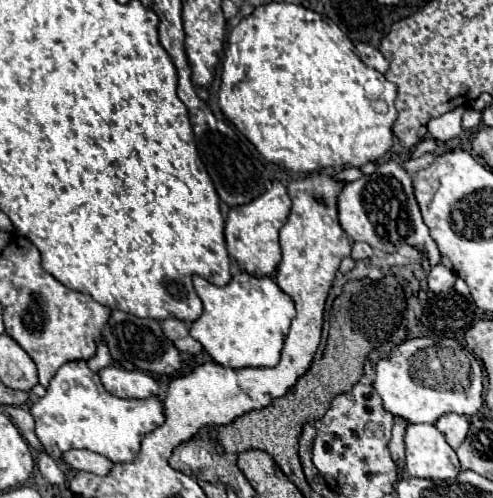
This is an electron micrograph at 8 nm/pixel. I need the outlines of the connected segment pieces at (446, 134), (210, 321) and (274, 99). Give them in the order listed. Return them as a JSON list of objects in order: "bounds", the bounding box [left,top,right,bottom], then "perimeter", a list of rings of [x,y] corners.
[{"bounds":[426,108,464,142],"perimeter":[[[456,108],[452,112],[448,112],[448,114],[442,114],[442,116],[434,118],[434,120],[430,120],[426,124],[428,134],[438,142],[448,142],[448,140],[456,138],[460,134],[460,130],[462,130],[462,126],[460,126],[462,112],[464,112],[464,108]]]},{"bounds":[190,272,296,370],"perimeter":[[[236,272],[222,288],[206,282],[202,276],[194,276],[192,280],[204,312],[190,324],[190,336],[202,344],[210,358],[232,370],[276,366],[284,336],[296,314],[292,298],[272,278],[254,278],[246,272]]]},{"bounds":[218,2,398,174],"perimeter":[[[270,2],[264,6],[254,8],[254,12],[240,20],[240,24],[230,32],[228,36],[228,48],[222,64],[222,84],[220,84],[220,100],[218,106],[224,112],[224,116],[256,146],[256,150],[268,160],[278,164],[280,168],[286,168],[293,172],[308,174],[320,170],[320,168],[360,168],[368,162],[378,162],[384,158],[384,154],[392,146],[392,126],[398,118],[398,110],[394,106],[396,100],[396,86],[384,78],[378,70],[362,64],[360,56],[354,50],[354,44],[350,38],[326,16],[320,16],[301,4],[288,4],[288,2]]]}]

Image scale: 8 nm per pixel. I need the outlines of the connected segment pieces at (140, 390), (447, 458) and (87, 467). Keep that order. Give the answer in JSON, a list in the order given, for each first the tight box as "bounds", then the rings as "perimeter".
[{"bounds":[100,366,158,398],"perimeter":[[[108,366],[100,370],[104,388],[118,398],[154,398],[158,396],[158,382],[140,370],[124,370],[120,366]]]},{"bounds":[406,424,460,480],"perimeter":[[[408,424],[406,428],[406,474],[430,480],[458,476],[460,462],[434,424]]]},{"bounds":[62,450,114,476],"perimeter":[[[70,450],[62,458],[72,468],[92,472],[92,474],[98,474],[98,476],[106,476],[106,472],[110,472],[110,468],[114,466],[112,460],[106,460],[106,456],[90,452],[90,450]]]}]

